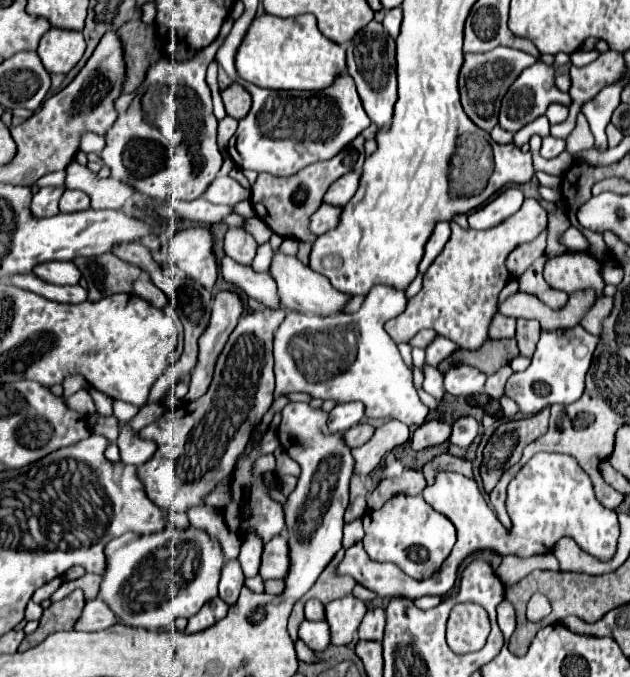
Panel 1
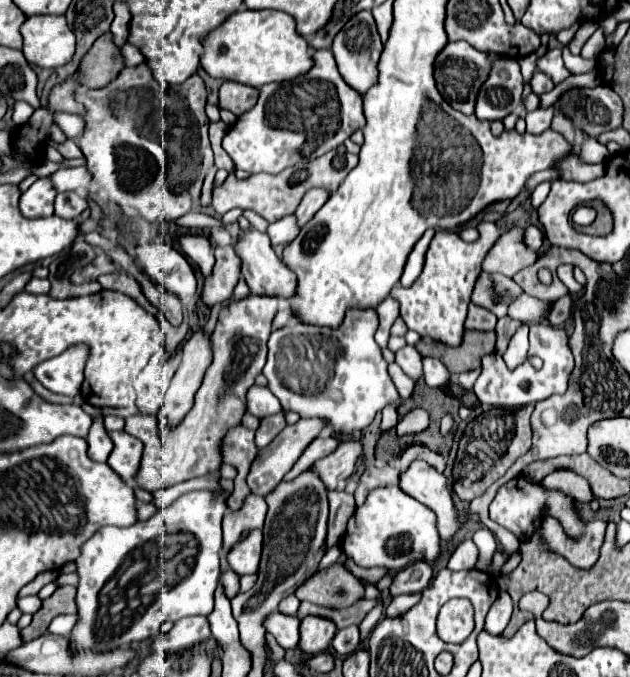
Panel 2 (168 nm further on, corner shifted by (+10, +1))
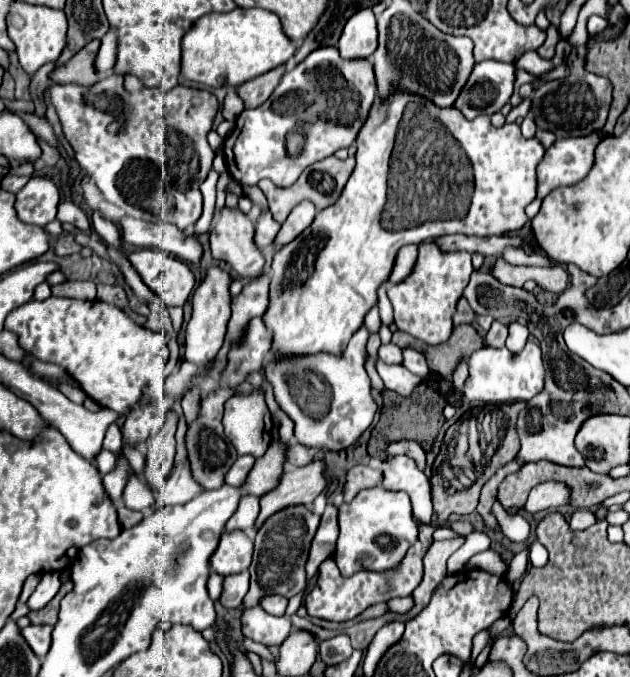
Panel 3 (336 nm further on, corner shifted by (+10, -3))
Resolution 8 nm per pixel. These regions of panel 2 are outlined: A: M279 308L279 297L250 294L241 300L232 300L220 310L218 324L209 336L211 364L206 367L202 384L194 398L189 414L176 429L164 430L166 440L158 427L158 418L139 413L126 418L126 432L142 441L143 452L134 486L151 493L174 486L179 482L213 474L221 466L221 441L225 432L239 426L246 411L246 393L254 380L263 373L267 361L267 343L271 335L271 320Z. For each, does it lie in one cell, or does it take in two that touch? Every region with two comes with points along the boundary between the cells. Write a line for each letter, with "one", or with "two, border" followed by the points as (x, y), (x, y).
A: one

